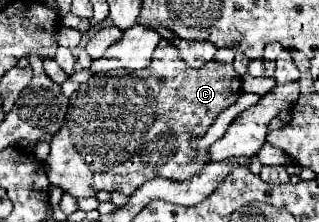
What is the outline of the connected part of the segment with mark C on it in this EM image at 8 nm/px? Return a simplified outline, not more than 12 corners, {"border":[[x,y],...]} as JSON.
{"border":[[162,38],[144,78],[94,74],[50,140],[74,198],[132,196],[210,162],[192,148],[242,78]]}

